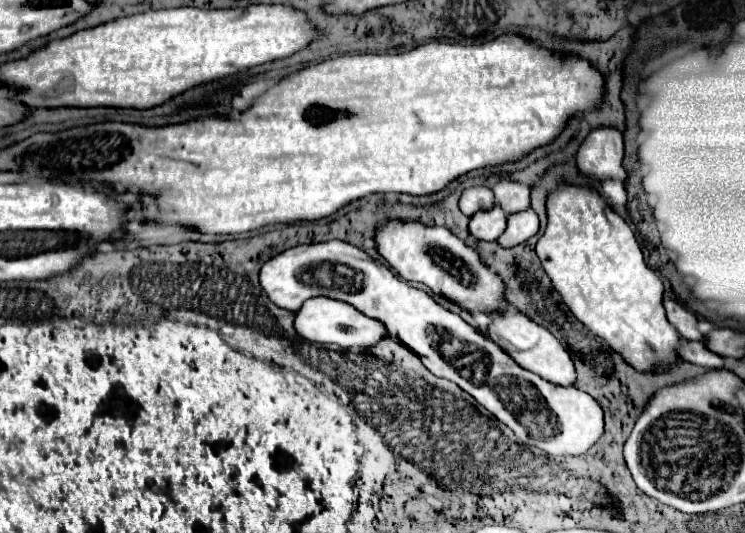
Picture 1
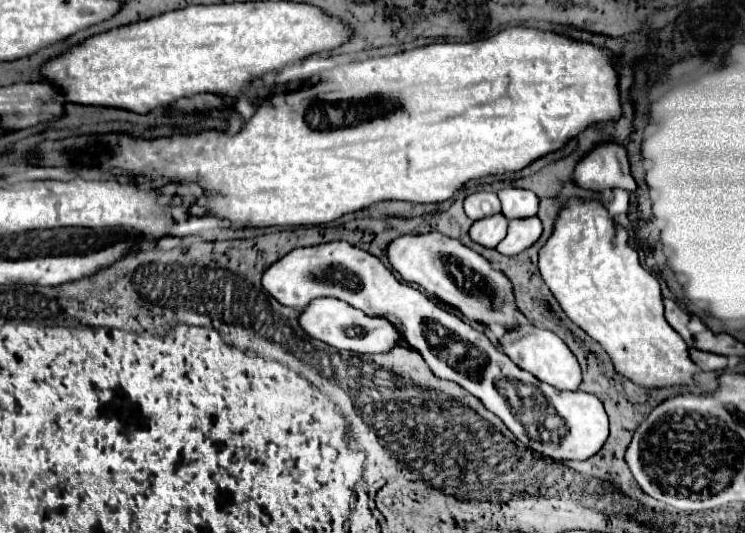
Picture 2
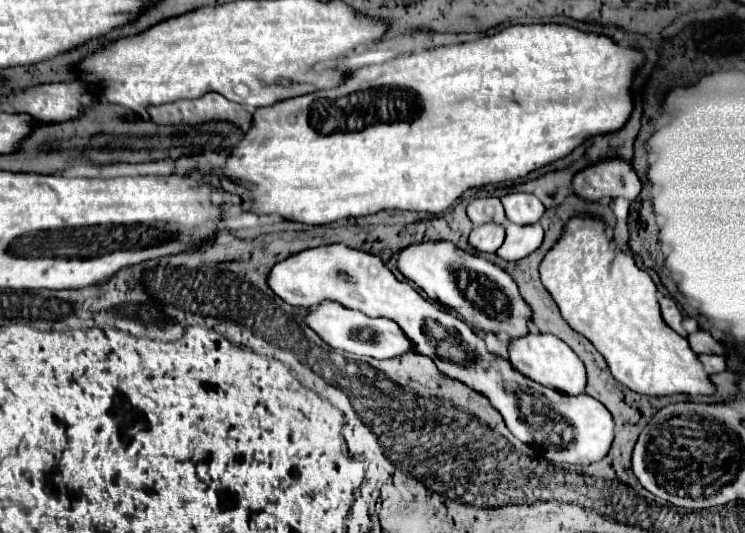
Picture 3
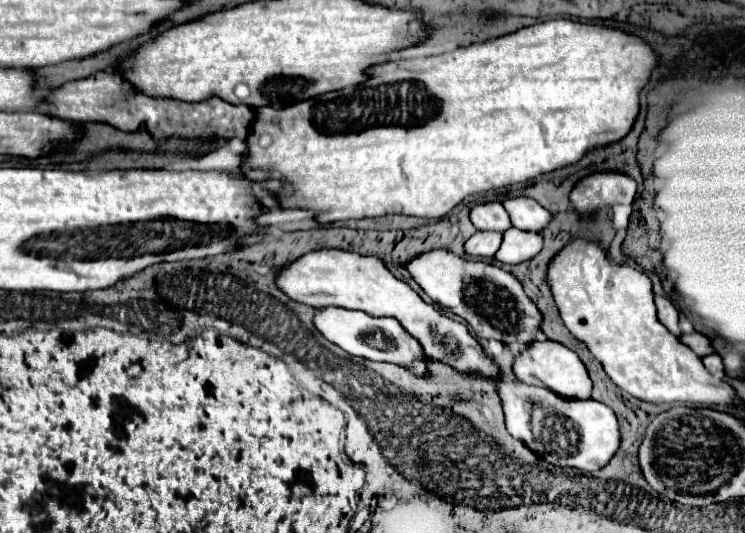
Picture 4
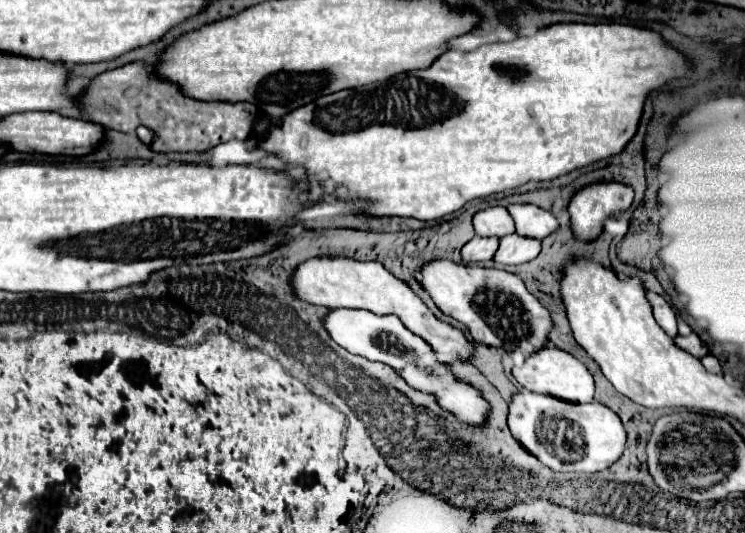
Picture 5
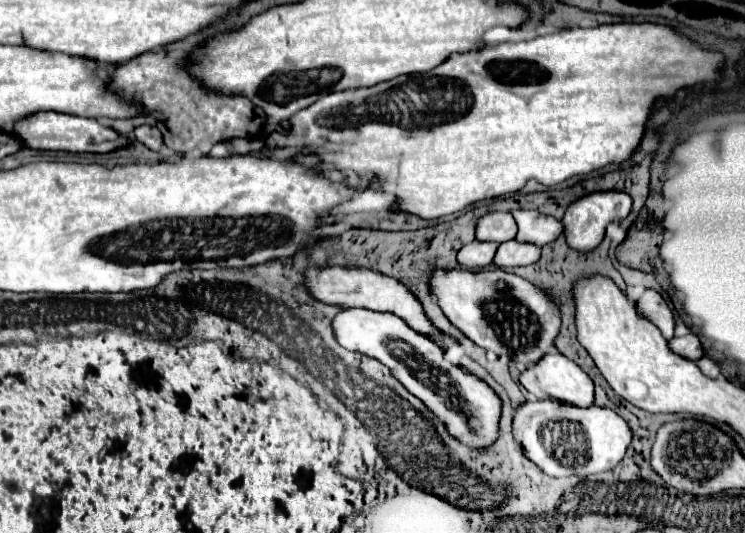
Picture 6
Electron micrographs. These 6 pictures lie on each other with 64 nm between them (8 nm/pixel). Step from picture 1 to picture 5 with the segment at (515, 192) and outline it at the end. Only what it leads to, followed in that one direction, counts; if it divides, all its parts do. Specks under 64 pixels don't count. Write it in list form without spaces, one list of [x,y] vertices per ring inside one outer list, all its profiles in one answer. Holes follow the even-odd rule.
[[[510,204],[508,212],[514,218],[516,232],[520,232],[520,236],[532,236],[542,240],[558,226],[558,220],[536,204]]]

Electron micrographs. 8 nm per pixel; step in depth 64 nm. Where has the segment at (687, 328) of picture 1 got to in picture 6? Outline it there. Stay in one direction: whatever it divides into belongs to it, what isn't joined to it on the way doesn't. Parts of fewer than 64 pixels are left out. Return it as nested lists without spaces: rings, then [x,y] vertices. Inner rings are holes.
[[[646,290],[642,298],[638,300],[638,310],[652,320],[666,340],[672,340],[674,336],[674,314],[670,306],[664,302],[664,298],[656,290]]]

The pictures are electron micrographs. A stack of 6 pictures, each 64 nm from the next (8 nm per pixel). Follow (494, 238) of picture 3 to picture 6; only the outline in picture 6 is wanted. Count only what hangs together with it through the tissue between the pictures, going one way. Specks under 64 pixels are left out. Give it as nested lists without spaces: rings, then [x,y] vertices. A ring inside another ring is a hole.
[[[474,240],[474,242],[466,244],[458,252],[458,262],[464,268],[480,270],[480,268],[486,268],[488,264],[492,264],[496,250],[498,250],[498,244],[496,242],[480,242],[480,240]]]

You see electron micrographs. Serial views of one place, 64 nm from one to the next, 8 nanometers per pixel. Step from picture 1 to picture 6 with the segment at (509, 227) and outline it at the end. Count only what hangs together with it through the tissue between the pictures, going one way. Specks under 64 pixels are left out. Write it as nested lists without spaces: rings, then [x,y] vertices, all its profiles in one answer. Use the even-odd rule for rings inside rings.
[[[508,240],[498,246],[498,252],[494,256],[494,264],[498,268],[510,268],[510,266],[526,266],[540,258],[540,248],[536,244],[526,244],[518,240]]]

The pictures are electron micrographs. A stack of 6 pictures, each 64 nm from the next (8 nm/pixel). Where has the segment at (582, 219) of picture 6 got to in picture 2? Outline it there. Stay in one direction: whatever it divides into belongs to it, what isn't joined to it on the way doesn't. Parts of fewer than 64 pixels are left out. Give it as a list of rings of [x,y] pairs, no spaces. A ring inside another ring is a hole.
[[[618,142],[596,144],[588,154],[580,158],[574,170],[574,180],[588,190],[600,192],[606,188],[636,190],[636,182],[630,174],[626,148]]]

